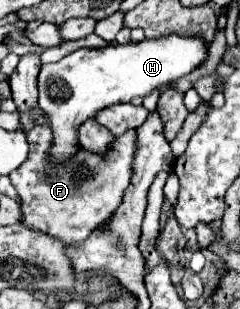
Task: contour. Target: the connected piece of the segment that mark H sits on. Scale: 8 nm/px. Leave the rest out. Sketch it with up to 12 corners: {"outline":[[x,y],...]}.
{"outline":[[204,40],[80,48],[38,74],[48,160],[80,150],[102,108],[198,68]]}

